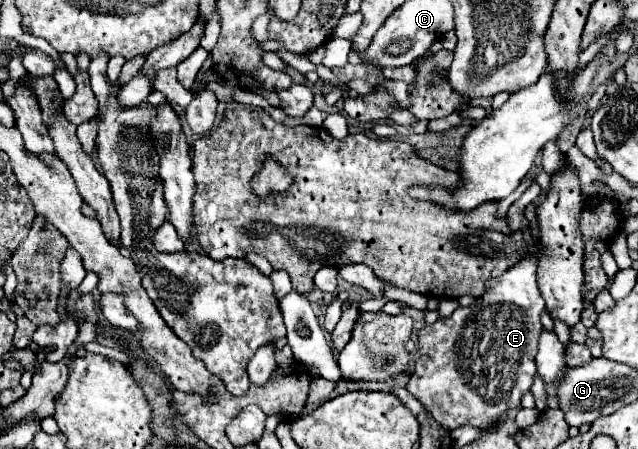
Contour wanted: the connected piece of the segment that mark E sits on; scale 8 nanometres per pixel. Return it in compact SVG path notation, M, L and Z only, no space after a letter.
M532 181L532 185L522 193L514 205L510 205L506 213L506 221L510 231L520 231L528 243L528 253L516 265L506 269L496 279L486 283L486 291L468 307L458 307L450 317L438 319L434 325L426 325L418 333L420 357L416 361L414 373L406 385L406 389L426 407L426 411L448 431L460 425L472 425L478 429L486 429L510 409L518 407L522 395L530 389L532 379L536 375L536 347L542 331L540 313L544 309L544 299L536 285L536 257L534 257L534 241L530 233L530 221L526 221L526 207L540 195L540 185Z

